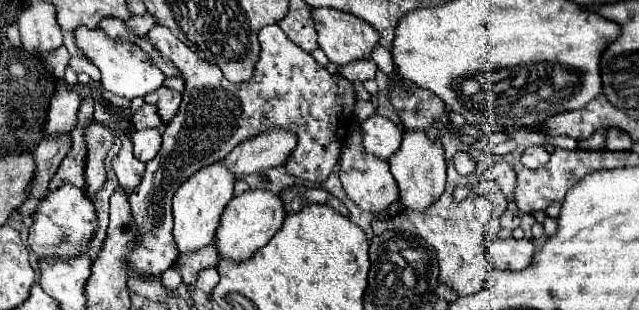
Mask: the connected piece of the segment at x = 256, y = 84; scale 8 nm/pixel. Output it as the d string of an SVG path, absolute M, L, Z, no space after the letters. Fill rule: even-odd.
M279 24L265 26L259 32L261 56L255 74L251 82L239 84L237 90L229 90L231 84L223 78L223 72L215 64L201 60L169 28L155 26L147 38L175 64L185 80L183 102L163 130L161 152L147 164L141 184L129 194L137 230L125 266L129 276L153 278L161 276L177 260L177 248L173 248L171 236L171 198L189 176L203 166L223 160L241 142L261 132L283 128L297 136L297 146L283 162L283 168L303 180L325 182L341 156L341 146L357 104L357 90L351 80L341 74L329 74L311 54L293 46Z

